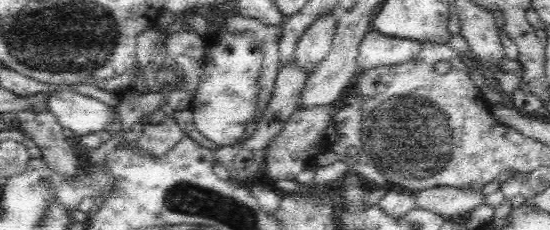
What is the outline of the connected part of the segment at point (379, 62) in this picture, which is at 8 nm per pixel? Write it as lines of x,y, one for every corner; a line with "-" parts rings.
372,31
363,38
359,48
359,71
417,60
419,52
419,41
395,39

